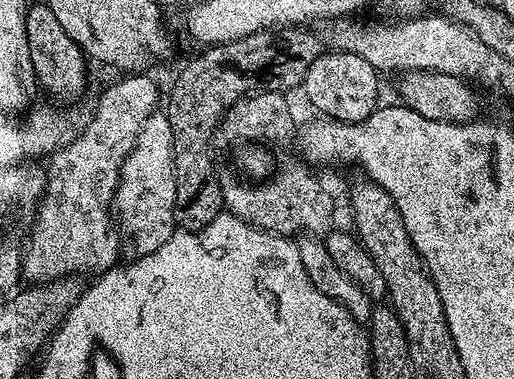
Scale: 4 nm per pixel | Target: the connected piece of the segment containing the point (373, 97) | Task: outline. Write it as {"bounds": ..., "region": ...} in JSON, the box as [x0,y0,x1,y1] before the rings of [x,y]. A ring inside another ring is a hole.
{"bounds":[302,50,380,124],"region":[[[327,50],[319,55],[313,66],[309,66],[309,74],[302,85],[308,87],[311,94],[317,93],[319,88],[323,89],[324,96],[317,97],[315,102],[321,106],[324,117],[345,124],[360,124],[375,113],[380,103],[379,78],[380,73],[357,54]]]}

